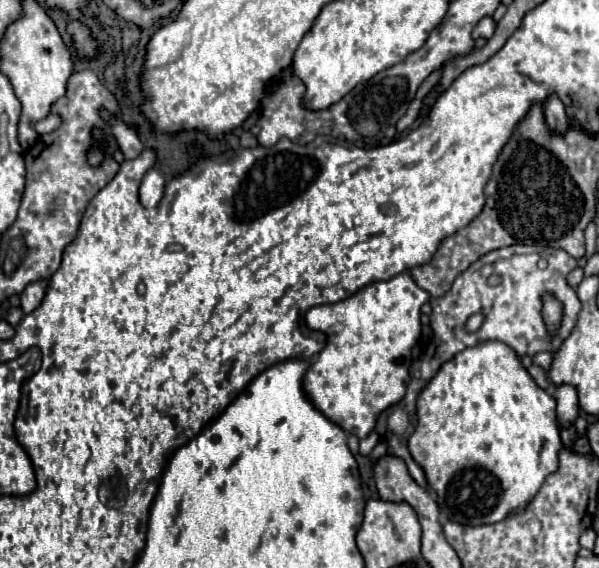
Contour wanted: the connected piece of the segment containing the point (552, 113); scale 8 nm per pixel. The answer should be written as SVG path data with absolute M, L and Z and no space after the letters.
M550 93L546 103L544 103L544 115L546 115L546 123L550 125L550 129L558 135L562 135L570 123L568 123L568 115L564 109L564 103L558 99L556 93Z

